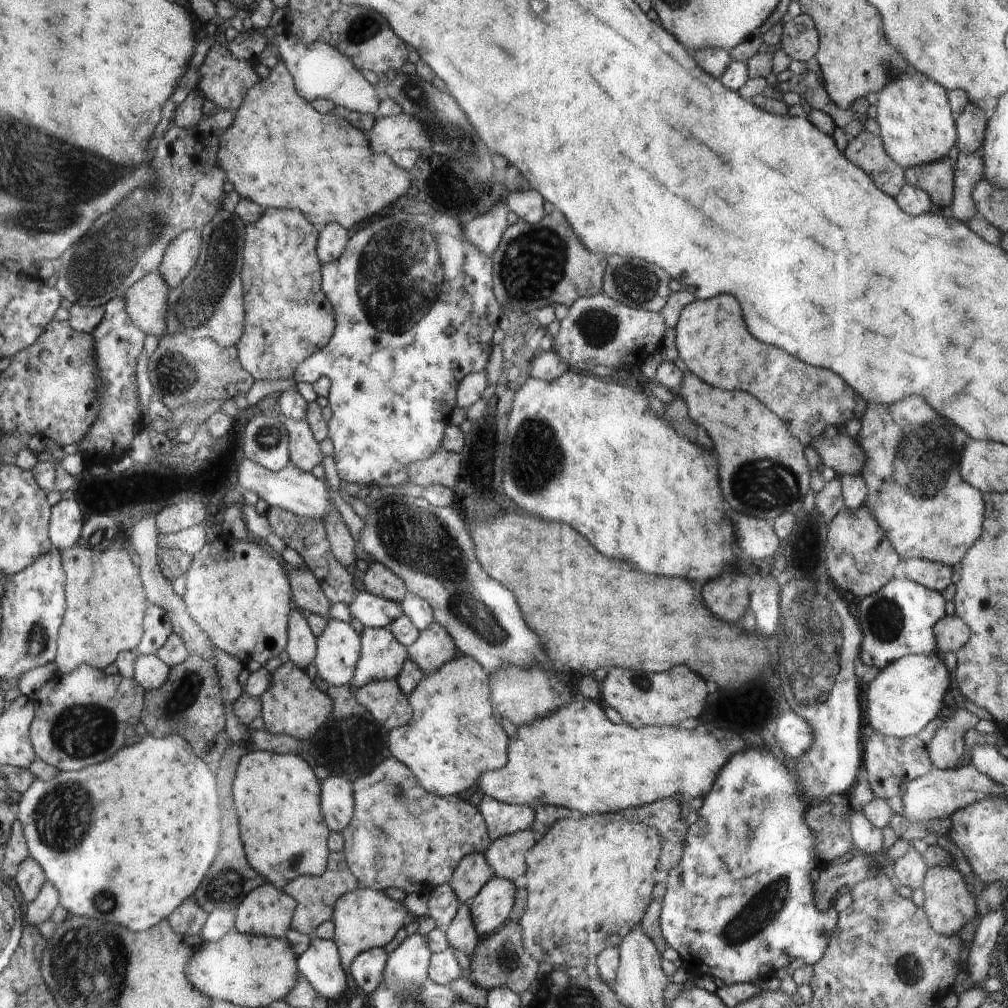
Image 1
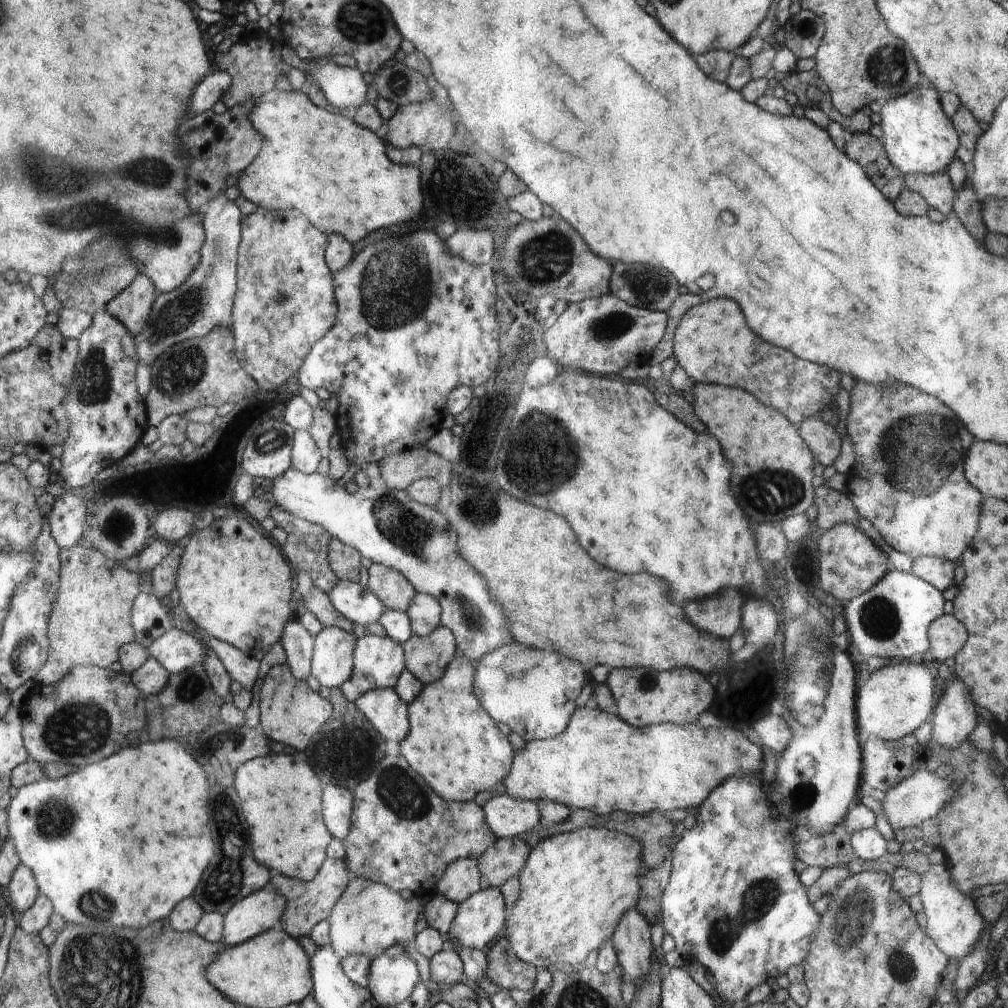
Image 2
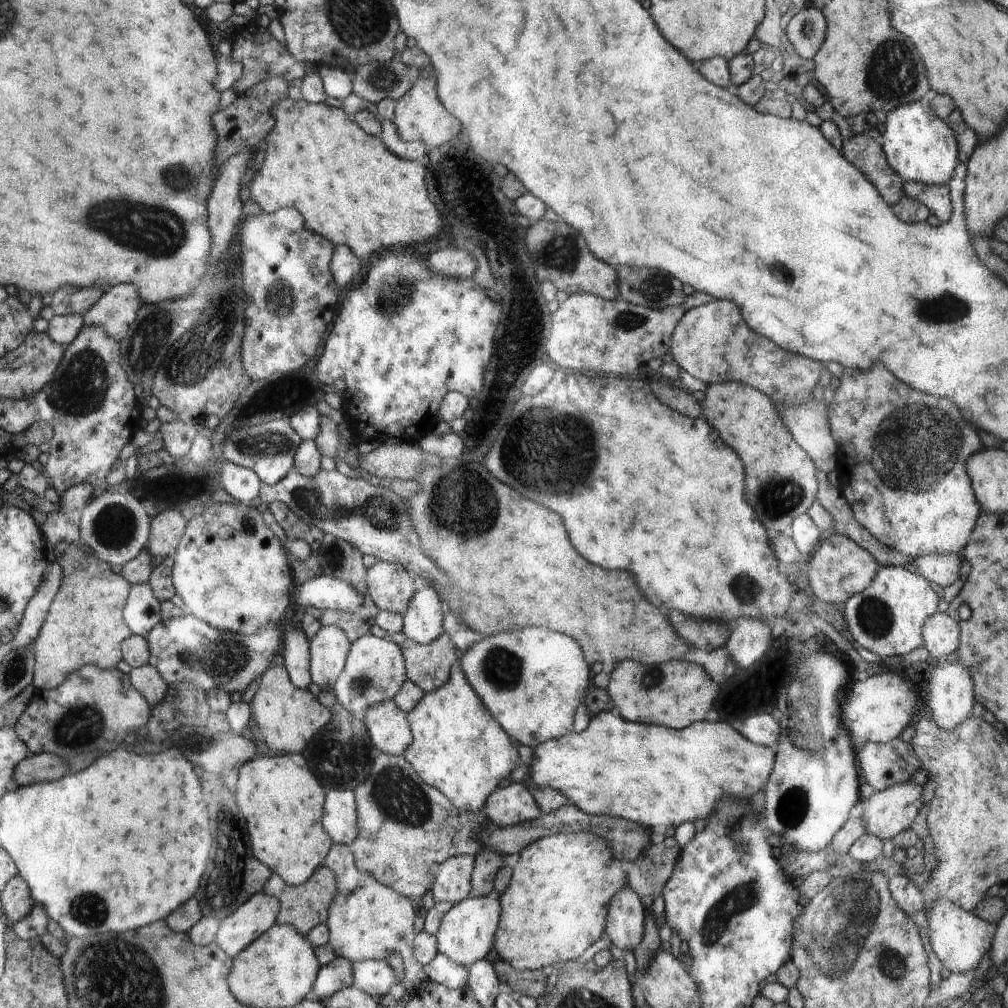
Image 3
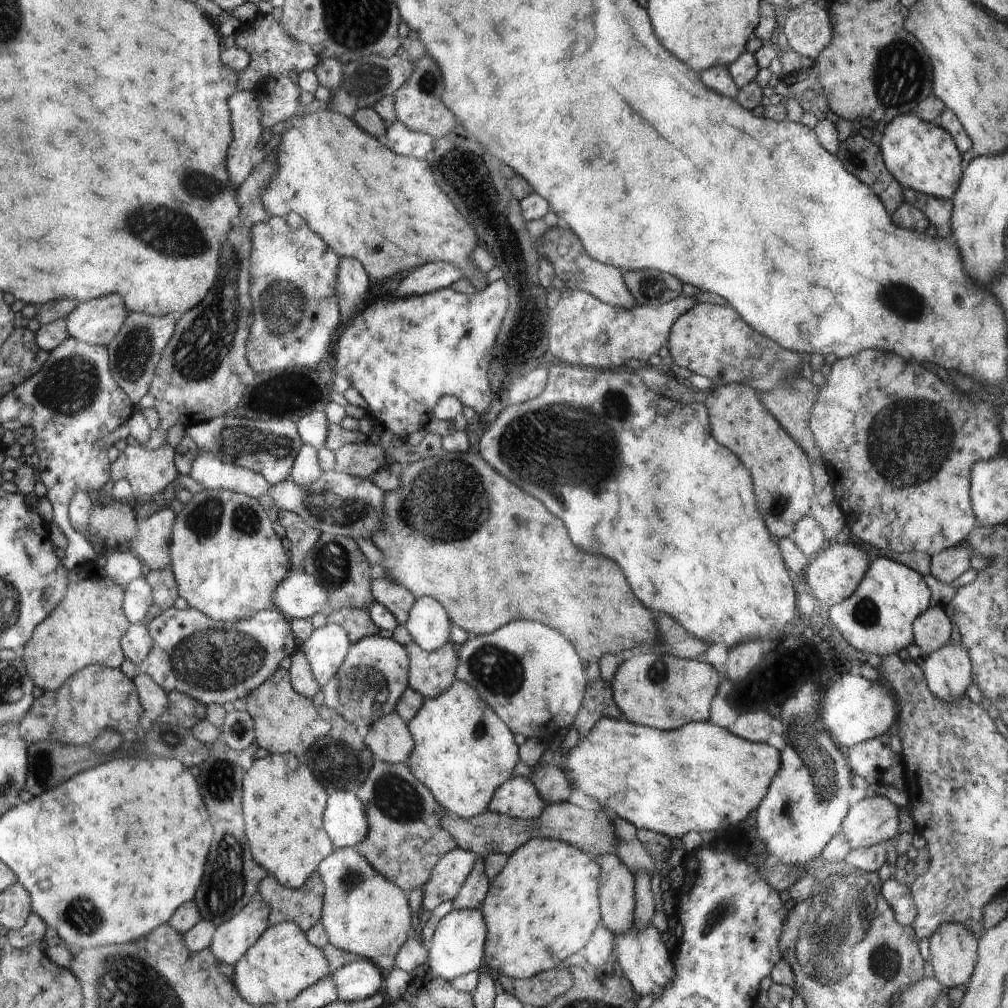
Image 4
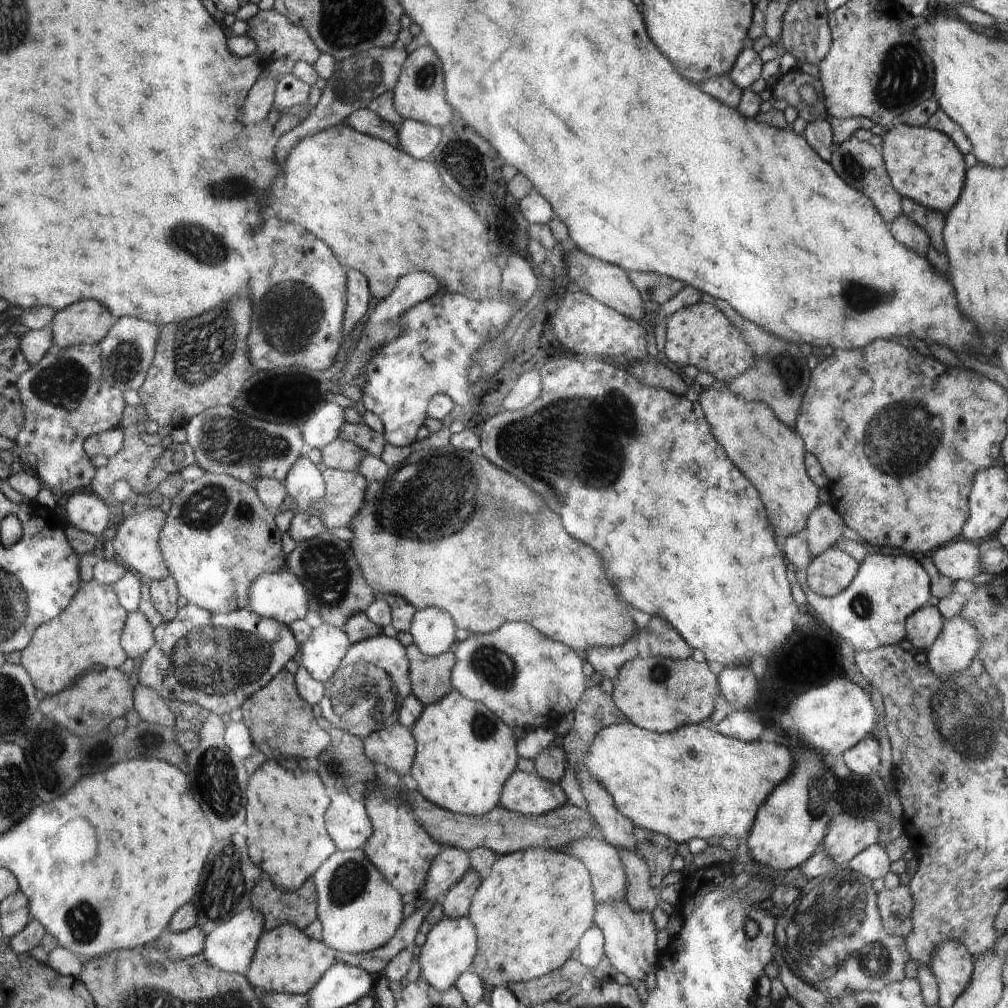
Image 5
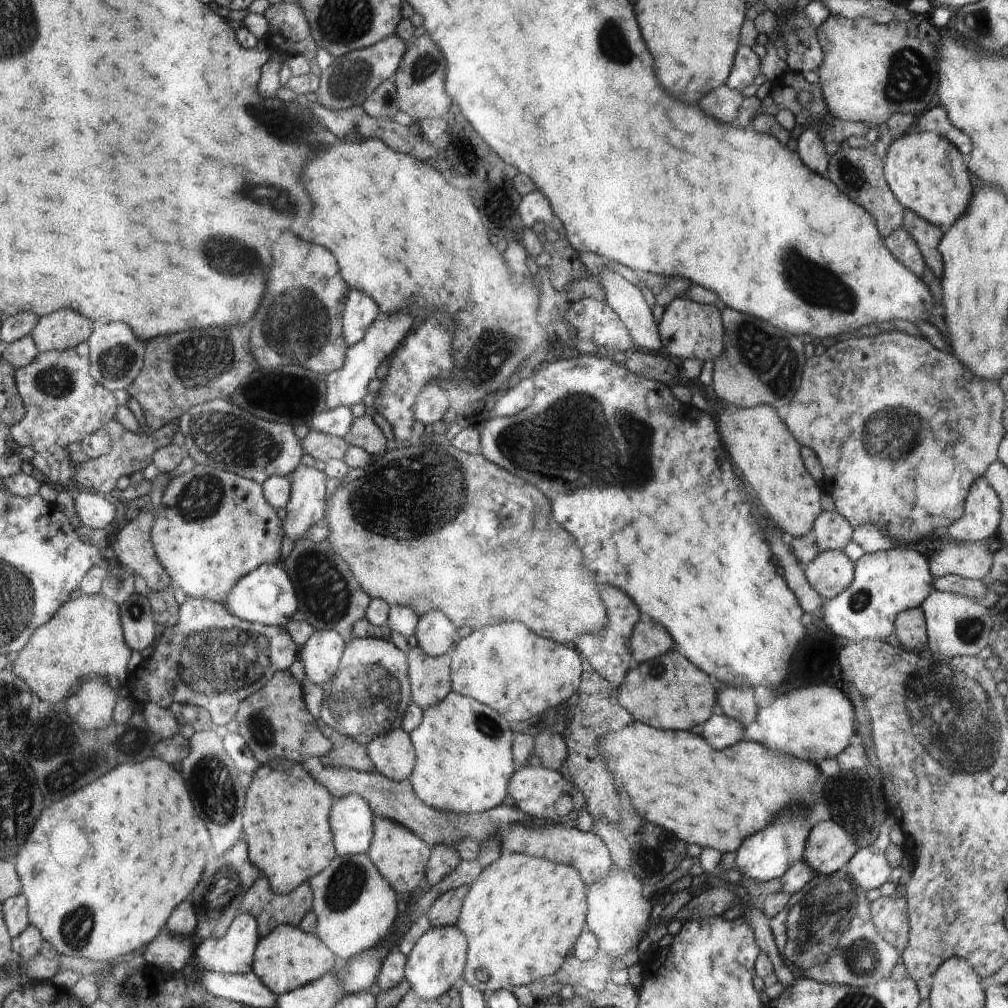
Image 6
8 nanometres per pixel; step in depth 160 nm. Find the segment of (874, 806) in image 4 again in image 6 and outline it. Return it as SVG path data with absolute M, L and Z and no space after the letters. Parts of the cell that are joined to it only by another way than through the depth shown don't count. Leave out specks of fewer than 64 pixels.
M831 819L817 821L808 834L802 860L814 868L818 876L840 871L858 852L850 834Z

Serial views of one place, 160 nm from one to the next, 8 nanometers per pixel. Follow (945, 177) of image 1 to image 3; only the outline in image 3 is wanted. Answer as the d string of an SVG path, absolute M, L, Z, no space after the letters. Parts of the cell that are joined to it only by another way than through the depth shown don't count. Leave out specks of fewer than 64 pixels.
M905 181L903 192L928 207L935 223L945 223L953 213L948 185L929 185Z

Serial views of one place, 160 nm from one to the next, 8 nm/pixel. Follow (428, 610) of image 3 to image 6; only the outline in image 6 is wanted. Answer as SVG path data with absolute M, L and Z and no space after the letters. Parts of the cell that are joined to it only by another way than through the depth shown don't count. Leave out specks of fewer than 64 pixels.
M428 612L420 618L417 625L418 646L430 657L440 657L449 653L456 644L458 635L452 622L440 612Z

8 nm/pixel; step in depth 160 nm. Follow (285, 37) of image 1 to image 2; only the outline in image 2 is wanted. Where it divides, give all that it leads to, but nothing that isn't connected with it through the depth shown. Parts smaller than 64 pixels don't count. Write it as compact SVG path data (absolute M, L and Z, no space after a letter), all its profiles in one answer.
M317 58L319 62L307 75L306 84L310 81L316 82L322 88L330 107L334 110L356 108L369 100L368 86L362 73L356 68L322 60L326 58Z

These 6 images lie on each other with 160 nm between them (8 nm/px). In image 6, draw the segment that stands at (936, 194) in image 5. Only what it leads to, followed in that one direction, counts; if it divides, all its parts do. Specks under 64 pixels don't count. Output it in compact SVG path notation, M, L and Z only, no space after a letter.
M932 132L907 133L894 138L887 148L883 172L892 194L904 210L910 210L943 230L948 230L974 196L970 173L954 144Z

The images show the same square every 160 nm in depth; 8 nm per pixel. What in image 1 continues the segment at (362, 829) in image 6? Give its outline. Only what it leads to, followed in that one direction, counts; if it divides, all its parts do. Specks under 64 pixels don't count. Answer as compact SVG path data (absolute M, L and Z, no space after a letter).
M330 776L322 782L322 808L326 808L332 832L341 831L352 822L355 798L350 784L340 776Z

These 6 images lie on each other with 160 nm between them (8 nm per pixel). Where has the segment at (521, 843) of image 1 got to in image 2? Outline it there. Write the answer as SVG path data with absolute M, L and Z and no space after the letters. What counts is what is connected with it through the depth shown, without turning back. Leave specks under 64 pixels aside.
M498 838L497 843L477 859L482 886L500 889L506 880L518 876L525 867L520 844L512 839Z

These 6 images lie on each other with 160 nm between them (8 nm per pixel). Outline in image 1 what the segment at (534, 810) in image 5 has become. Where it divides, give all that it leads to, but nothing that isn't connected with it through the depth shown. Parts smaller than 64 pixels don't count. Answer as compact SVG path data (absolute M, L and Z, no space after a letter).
M486 796L482 798L478 808L488 822L492 842L508 834L532 828L536 818L536 813L529 806L503 803Z

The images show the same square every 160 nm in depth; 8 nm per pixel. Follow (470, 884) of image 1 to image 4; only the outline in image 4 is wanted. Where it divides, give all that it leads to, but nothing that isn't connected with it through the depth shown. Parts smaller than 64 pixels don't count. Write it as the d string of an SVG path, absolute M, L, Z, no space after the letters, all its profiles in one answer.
M458 846L447 852L432 869L423 888L422 910L434 910L441 902L453 901L473 869L477 856Z

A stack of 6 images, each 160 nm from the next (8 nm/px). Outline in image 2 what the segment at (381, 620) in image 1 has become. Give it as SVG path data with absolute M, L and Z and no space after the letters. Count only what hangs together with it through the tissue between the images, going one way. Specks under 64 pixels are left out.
M339 581L326 596L335 610L354 624L374 624L386 611L385 605L368 587L351 581Z

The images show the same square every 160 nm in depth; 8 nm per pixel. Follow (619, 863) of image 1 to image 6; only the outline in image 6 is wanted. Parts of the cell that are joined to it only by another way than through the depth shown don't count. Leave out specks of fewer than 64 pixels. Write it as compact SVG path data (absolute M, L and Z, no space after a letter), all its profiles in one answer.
M503 852L500 858L492 862L487 868L484 868L478 878L474 880L474 883L469 886L469 893L462 904L461 917L456 924L456 928L466 936L466 942L468 943L465 971L463 972L465 982L470 984L472 988L480 990L484 995L488 995L503 989L511 991L514 988L520 988L520 986L530 985L536 980L550 976L550 974L554 975L565 963L566 954L572 952L572 948L576 944L576 938L582 932L584 920L586 920L586 884L582 882L576 868L564 866L564 864L554 864L554 862L548 862L544 858L536 858L536 856Z

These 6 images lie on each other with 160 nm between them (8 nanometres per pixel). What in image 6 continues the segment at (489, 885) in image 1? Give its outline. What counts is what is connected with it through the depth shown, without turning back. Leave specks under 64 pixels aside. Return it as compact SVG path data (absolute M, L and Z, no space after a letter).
M455 926L446 928L430 928L414 944L405 963L405 978L410 983L410 988L422 1000L436 1000L449 992L456 980L463 976L466 963L468 943L466 936Z

